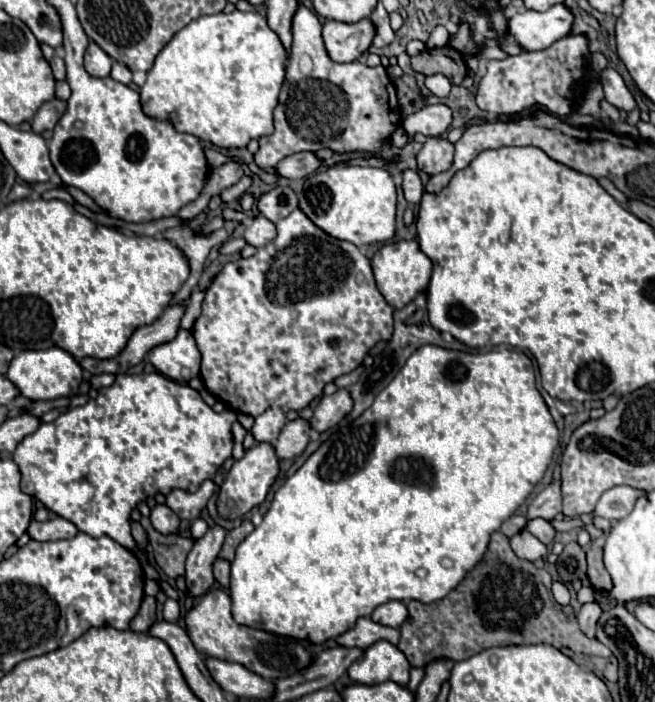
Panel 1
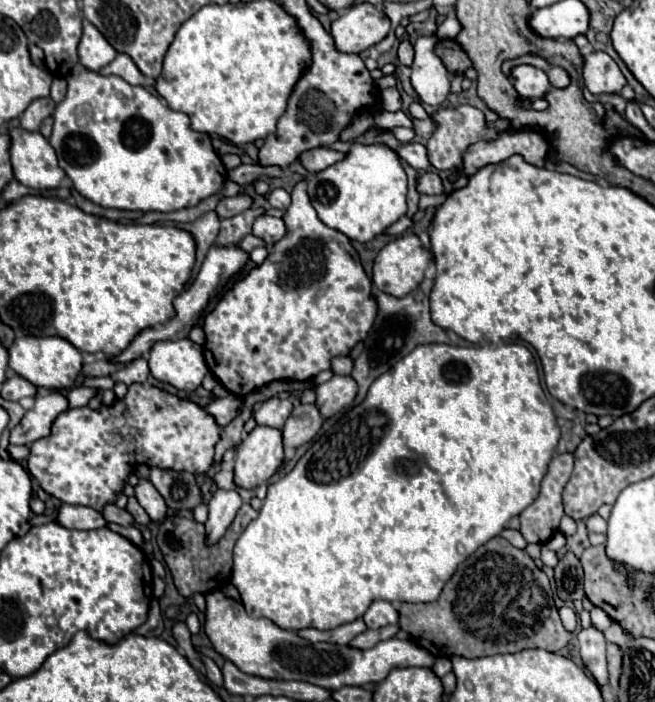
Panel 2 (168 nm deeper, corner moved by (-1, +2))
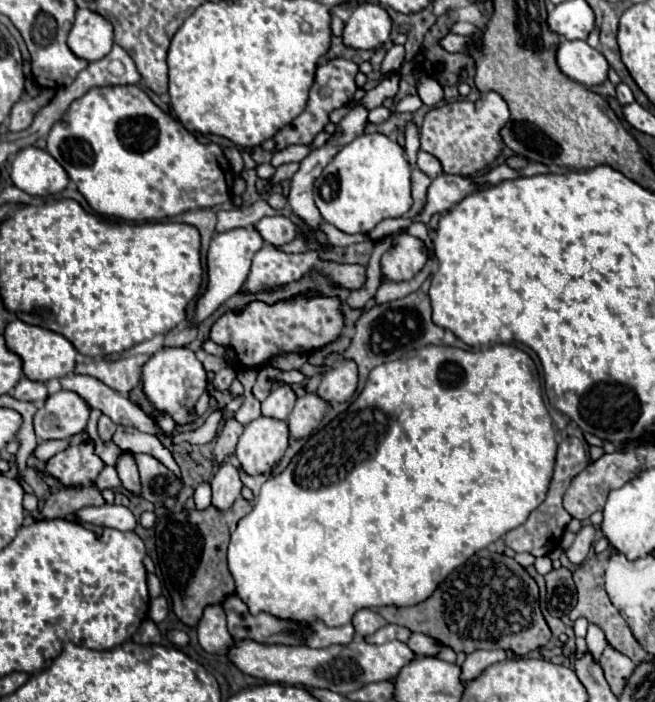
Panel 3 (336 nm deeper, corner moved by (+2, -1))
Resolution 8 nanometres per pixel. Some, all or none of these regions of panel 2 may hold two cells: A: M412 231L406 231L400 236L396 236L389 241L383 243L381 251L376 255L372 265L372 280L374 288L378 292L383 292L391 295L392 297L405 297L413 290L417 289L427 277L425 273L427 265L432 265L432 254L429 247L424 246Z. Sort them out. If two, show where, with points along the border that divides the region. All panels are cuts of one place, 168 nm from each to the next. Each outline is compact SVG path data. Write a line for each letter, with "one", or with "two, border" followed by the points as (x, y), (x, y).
A: one

